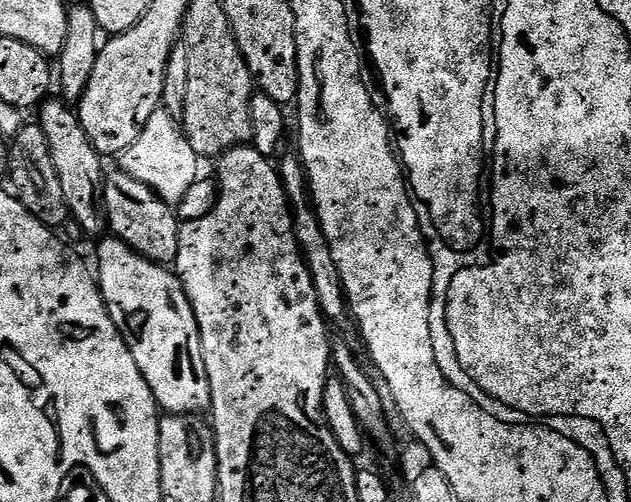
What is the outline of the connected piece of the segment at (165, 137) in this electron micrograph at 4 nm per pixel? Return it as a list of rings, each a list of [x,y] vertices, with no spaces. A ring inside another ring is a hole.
[[[159,108],[152,114],[136,143],[120,156],[121,169],[134,179],[148,184],[164,201],[173,206],[178,205],[192,188],[192,184],[198,181],[202,172],[200,164],[202,158],[192,148],[183,125],[165,108]]]

